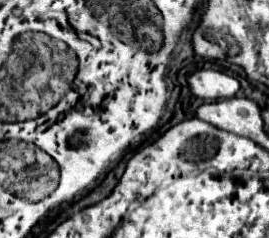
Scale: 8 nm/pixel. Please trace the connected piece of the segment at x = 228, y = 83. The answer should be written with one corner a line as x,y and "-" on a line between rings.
197,70
187,76
189,92
201,100
219,100
231,98
239,90
239,82
217,70

